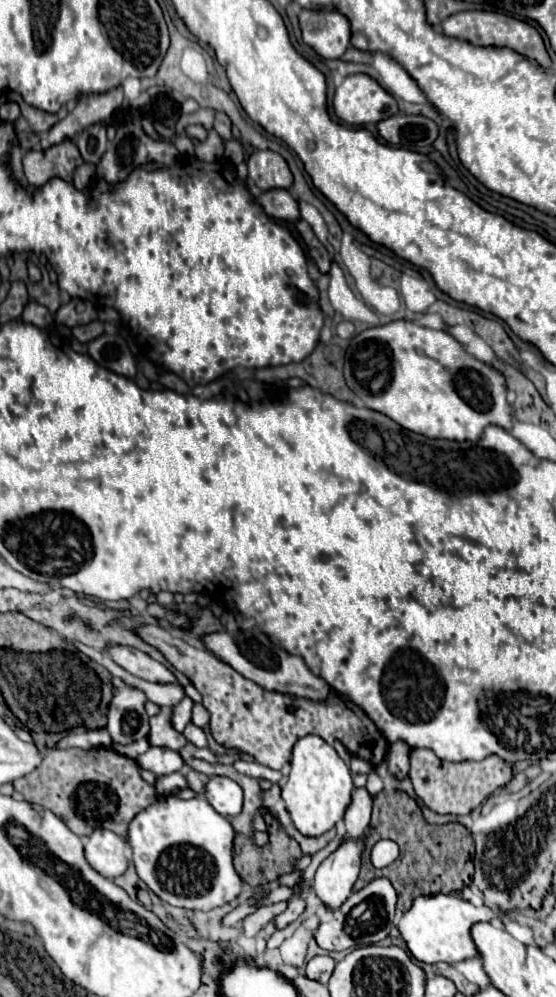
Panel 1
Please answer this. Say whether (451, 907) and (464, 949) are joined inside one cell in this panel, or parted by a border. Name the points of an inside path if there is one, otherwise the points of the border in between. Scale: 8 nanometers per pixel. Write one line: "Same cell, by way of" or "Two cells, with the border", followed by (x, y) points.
Same cell, by way of (453, 931)

